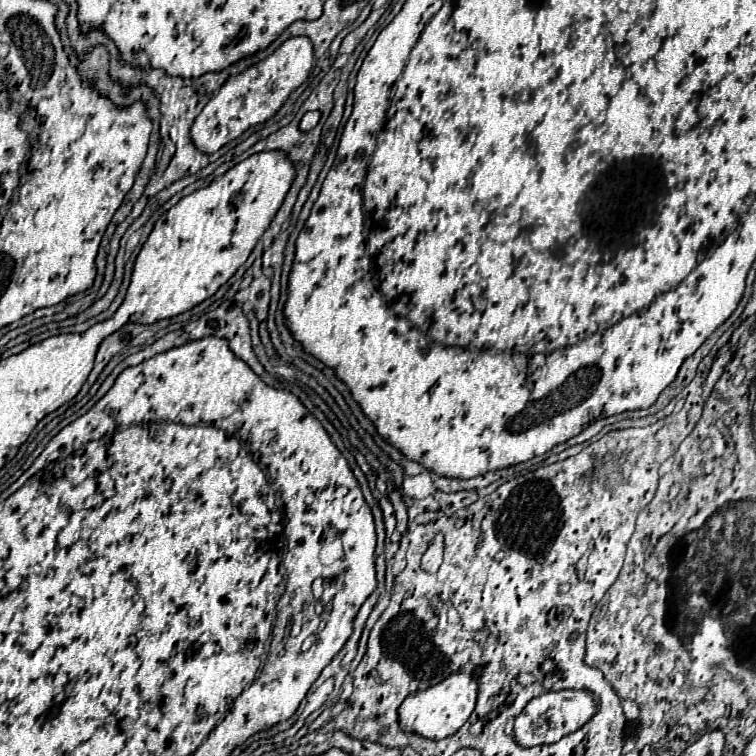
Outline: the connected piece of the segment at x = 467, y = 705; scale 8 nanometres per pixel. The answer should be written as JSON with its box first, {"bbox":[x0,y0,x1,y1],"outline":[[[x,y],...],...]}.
{"bbox":[399,669,479,739],"outline":[[[459,669],[459,671],[451,673],[447,679],[443,679],[441,683],[437,683],[429,689],[411,693],[399,707],[401,727],[405,731],[413,731],[413,733],[419,733],[429,739],[445,739],[445,737],[457,733],[469,719],[469,715],[475,709],[477,691],[479,691],[479,683],[477,683],[475,673],[467,673],[465,669]]]}

